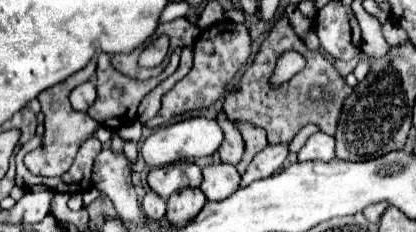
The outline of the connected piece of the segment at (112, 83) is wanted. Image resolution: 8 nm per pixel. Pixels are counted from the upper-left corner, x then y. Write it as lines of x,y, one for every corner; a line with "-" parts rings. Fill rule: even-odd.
175,48
173,54
171,54
171,62
167,64
167,68
161,72
161,76
157,78
149,78
149,80
133,80
133,78
127,78
119,72
115,72
109,64
109,56
107,54
99,54
97,58
97,100
95,104
87,110
87,114
97,120
101,126
105,128
121,128
125,124
131,124
135,122
137,118
137,106
141,102
141,98
145,94
149,94
163,78
169,78
177,66
179,66
179,56
181,56
181,48

